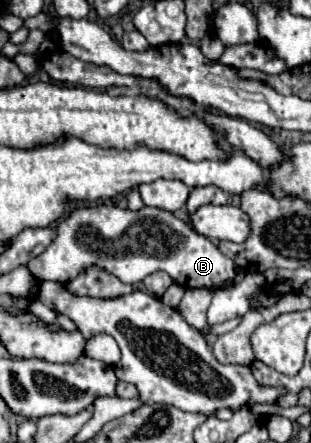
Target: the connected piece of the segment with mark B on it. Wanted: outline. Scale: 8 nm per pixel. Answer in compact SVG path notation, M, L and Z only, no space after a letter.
M110 204L84 206L58 224L56 240L28 262L38 282L68 282L90 264L98 264L126 284L142 282L152 272L166 272L182 288L216 290L236 276L236 264L220 252L206 236L198 234L176 214L144 206L138 212L120 210Z

